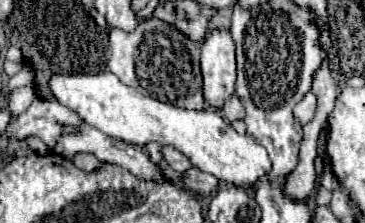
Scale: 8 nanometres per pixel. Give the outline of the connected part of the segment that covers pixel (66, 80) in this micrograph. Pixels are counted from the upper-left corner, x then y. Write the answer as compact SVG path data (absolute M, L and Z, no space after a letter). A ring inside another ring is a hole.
M108 70L94 74L54 74L50 78L50 90L60 104L78 112L86 124L102 130L106 136L124 140L134 146L146 146L148 142L170 144L182 152L194 168L238 188L252 188L254 182L260 176L266 176L272 168L266 148L252 136L238 134L218 112L194 112L164 104L138 92L136 88L122 84Z

